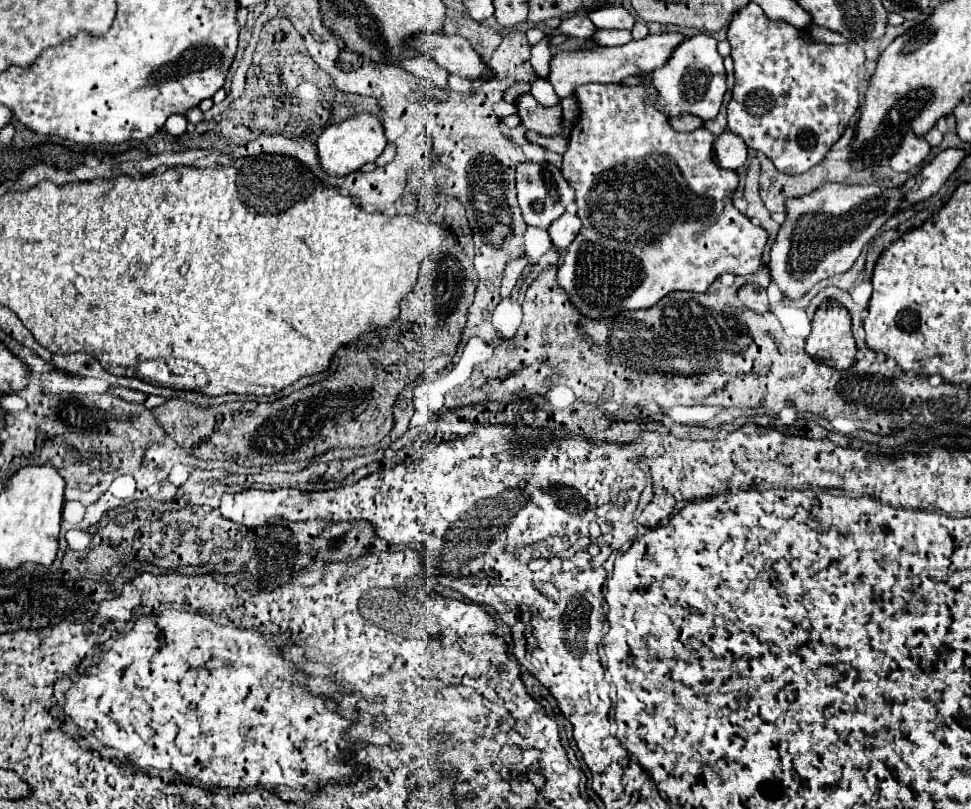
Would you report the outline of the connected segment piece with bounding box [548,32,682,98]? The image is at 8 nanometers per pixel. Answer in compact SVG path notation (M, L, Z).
M668 32L668 34L648 34L642 40L630 40L624 46L594 46L592 50L562 50L550 60L550 74L548 82L554 86L556 94L560 98L568 98L574 94L574 90L580 84L590 84L590 82L600 82L600 84L610 84L610 82L620 82L626 76L638 76L646 70L654 70L656 66L662 66L666 58L670 58L670 50L674 50L676 42L682 40L682 34Z

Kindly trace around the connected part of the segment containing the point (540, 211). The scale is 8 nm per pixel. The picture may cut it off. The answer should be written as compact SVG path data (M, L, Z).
M522 162L516 168L516 190L518 190L518 204L524 222L528 226L538 226L538 228L548 228L550 222L560 218L566 206L574 200L574 190L570 190L568 182L564 182L562 178L562 172L552 164Z

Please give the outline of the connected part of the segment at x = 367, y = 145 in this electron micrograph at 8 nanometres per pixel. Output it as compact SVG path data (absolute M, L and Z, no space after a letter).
M356 114L354 118L348 118L346 122L340 122L338 126L328 126L322 136L316 140L318 160L326 174L330 176L346 176L350 172L360 170L364 164L374 162L382 150L386 148L388 140L384 136L384 128L372 114Z

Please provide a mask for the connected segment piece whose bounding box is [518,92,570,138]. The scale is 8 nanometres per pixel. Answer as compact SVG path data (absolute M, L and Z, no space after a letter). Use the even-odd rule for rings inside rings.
M528 92L518 98L518 116L522 118L522 124L538 134L544 136L570 136L570 130L562 126L562 112L560 106L546 108L536 102L536 98Z

